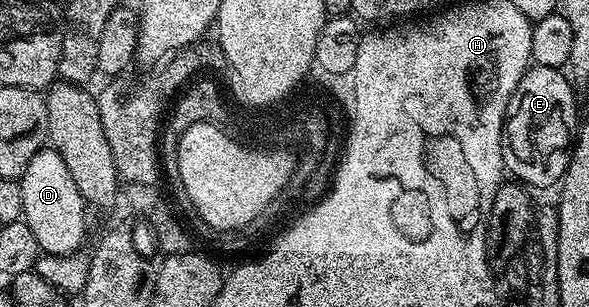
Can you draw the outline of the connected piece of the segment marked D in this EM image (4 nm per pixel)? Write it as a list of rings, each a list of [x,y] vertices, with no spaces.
[[[52,147],[41,149],[27,171],[19,178],[23,191],[23,220],[39,243],[41,253],[51,257],[68,257],[76,254],[85,241],[85,211],[87,204],[67,171],[63,158]]]

